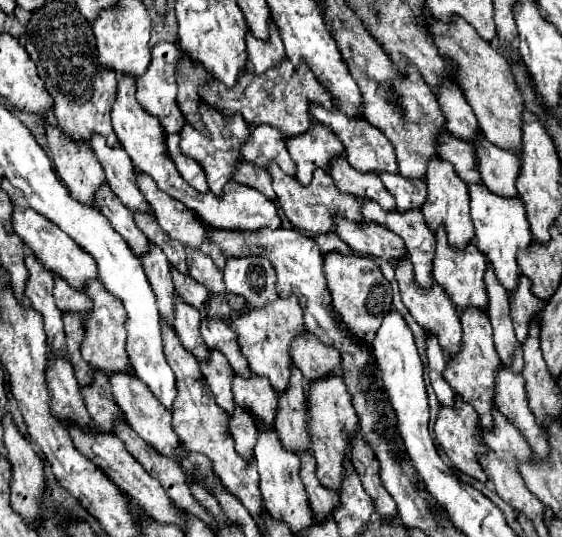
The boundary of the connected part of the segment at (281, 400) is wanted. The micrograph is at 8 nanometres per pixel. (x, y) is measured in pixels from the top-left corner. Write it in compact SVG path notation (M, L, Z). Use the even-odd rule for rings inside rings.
M296 366L290 372L290 390L278 394L274 428L288 450L308 450L310 438L306 432L306 384L302 372Z

